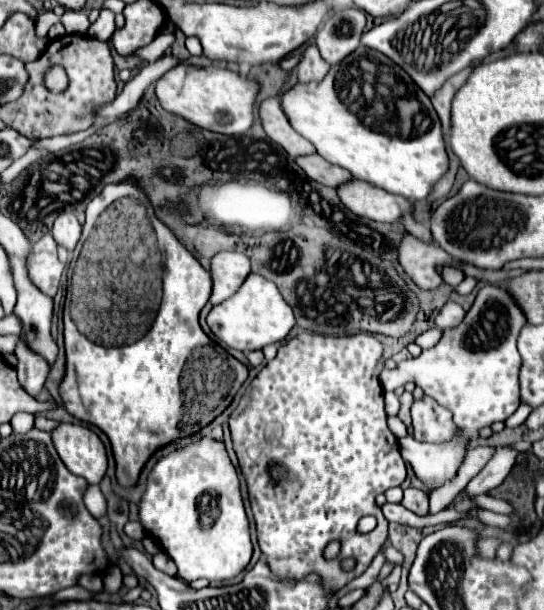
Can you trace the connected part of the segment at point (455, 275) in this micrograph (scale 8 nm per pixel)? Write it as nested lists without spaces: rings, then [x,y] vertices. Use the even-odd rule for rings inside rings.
[[[445,266],[445,268],[443,268],[443,274],[441,274],[441,276],[443,276],[443,282],[451,284],[453,288],[455,288],[463,278],[465,278],[461,270],[455,270],[455,268],[449,268],[449,266]]]

